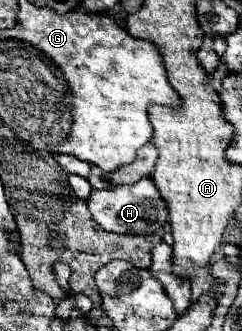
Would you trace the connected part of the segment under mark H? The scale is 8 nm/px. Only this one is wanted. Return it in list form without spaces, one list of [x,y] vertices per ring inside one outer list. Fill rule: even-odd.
[[[142,178],[128,188],[118,186],[116,190],[94,190],[88,198],[88,210],[104,230],[118,234],[160,234],[168,222],[166,204],[160,198],[152,178]]]

